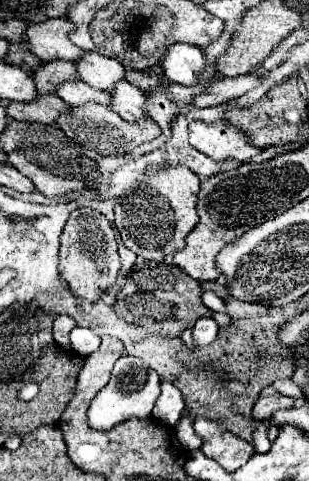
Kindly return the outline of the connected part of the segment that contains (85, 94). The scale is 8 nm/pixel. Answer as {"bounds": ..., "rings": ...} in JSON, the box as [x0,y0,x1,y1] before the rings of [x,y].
{"bounds":[57,80,109,108],"rings":[[[73,80],[73,82],[65,82],[59,86],[57,96],[63,98],[71,108],[73,106],[81,106],[85,102],[97,102],[103,106],[109,106],[109,92],[101,92],[91,88],[89,84],[81,82],[81,80]]]}

